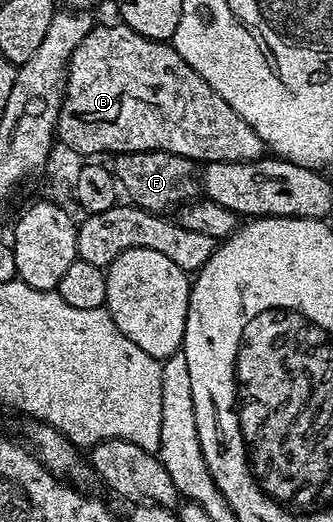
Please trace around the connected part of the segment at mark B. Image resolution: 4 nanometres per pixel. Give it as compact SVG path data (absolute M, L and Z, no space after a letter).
M123 22L115 23L104 24L101 28L100 25L93 26L90 34L86 34L82 46L78 46L78 50L74 50L74 54L70 58L68 80L64 83L64 101L60 107L58 122L56 123L59 143L64 143L70 151L84 156L80 158L96 158L99 157L96 156L99 152L112 152L111 154L122 152L168 152L171 156L181 160L195 160L210 165L214 162L259 160L265 155L266 149L262 138L258 138L258 134L254 134L254 130L250 130L250 122L243 120L230 106L230 102L226 102L226 98L222 98L222 94L218 94L218 90L214 90L214 86L210 86L210 82L206 82L206 78L202 78L178 55L171 43L162 40L151 40L142 34L138 34Z

